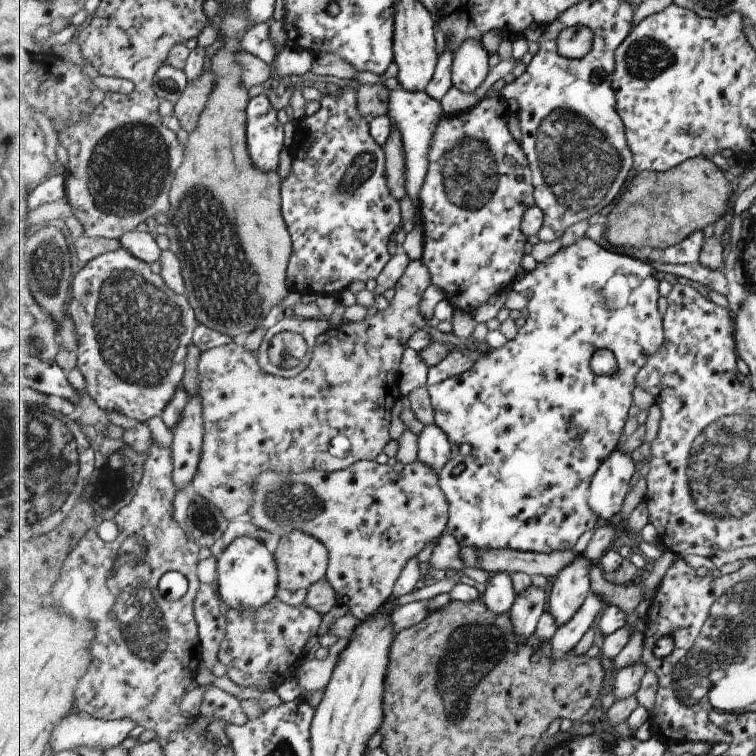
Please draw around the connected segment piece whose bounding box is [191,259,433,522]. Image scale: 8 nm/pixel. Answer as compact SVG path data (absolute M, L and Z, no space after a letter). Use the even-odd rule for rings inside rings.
M421 259L413 260L405 275L399 280L396 295L390 305L385 310L377 311L375 315L367 315L361 322L349 322L349 326L361 326L361 334L347 334L343 330L345 322L335 328L329 327L324 334L317 338L313 351L310 353L310 362L306 370L295 378L279 378L279 376L267 374L259 364L259 351L251 352L251 350L247 350L245 346L239 346L239 344L230 343L202 352L199 381L204 414L204 444L197 475L191 485L192 492L198 493L219 506L223 515L231 522L234 519L249 516L250 509L254 504L253 489L256 488L260 475L266 471L301 473L307 470L325 470L334 472L350 468L353 464L363 460L377 460L377 456L385 453L385 448L389 445L389 442L392 442L391 434L389 434L391 408L402 396L398 373L401 370L405 348L409 347L409 340L411 340L413 334L417 333L417 330L422 330L423 326L427 325L427 320L421 312L421 300L423 300L423 294L427 292L427 288L432 285L432 275L429 274L429 268L425 266ZM335 436L344 436L351 443L350 453L345 458L337 458L337 456L331 454L331 442L333 442Z

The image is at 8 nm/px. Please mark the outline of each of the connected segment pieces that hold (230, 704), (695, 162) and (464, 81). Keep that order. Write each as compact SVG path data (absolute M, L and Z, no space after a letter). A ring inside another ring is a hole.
M213 684L205 685L204 702L201 706L201 714L209 718L221 718L229 725L244 726L249 722L247 714L242 708L242 701Z
M697 157L667 171L638 173L606 220L604 237L613 247L659 249L684 242L697 230L717 224L727 210L733 186L730 177L709 158Z
M468 40L454 54L452 67L452 84L462 92L473 94L482 87L489 76L489 52L487 48L477 42Z

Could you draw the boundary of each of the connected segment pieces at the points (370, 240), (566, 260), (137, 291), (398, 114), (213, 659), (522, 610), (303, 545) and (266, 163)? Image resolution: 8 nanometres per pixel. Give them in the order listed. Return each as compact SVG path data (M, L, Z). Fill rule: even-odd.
M343 87L340 96L331 96L327 93L320 100L320 109L312 116L305 116L303 120L295 122L295 136L293 145L290 147L292 157L292 169L290 175L282 182L282 200L281 207L284 212L284 218L288 224L289 233L293 240L293 254L288 265L288 286L289 291L299 294L315 294L317 296L326 296L337 298L337 296L348 289L355 280L367 282L367 280L377 281L377 278L383 273L385 266L391 261L392 255L389 250L396 231L401 225L401 206L389 192L386 174L386 154L383 147L377 144L372 136L371 121L365 116L361 116L357 108L357 92L355 88Z
M583 238L577 244L571 244L571 246L564 247L562 250L559 250L555 256L549 258L549 260L545 260L545 262L541 262L537 264L534 272L526 273L526 275L521 278L521 280L517 280L513 284L513 290L522 294L526 294L529 292L531 294L531 299L528 303L528 311L530 315L526 320L524 326L518 330L516 337L513 340L507 341L503 346L498 349L493 349L491 352L485 353L483 358L479 360L477 364L471 368L465 374L461 374L460 376L451 378L446 382L441 382L440 384L435 384L434 386L428 387L428 392L430 394L433 410L435 412L435 419L438 423L442 424L442 427L446 430L449 438L454 441L467 441L471 446L471 452L467 456L456 456L449 460L447 464L445 464L445 469L439 472L440 474L440 486L441 490L445 492L445 497L449 502L449 513L450 520L448 523L448 529L446 533L451 534L457 538L457 542L459 542L460 547L475 547L476 549L481 550L515 550L519 552L532 551L537 553L553 553L558 551L571 550L575 548L575 544L579 542L579 538L585 534L589 529L593 530L600 526L602 523L599 520L599 516L593 512L592 508L589 506L589 488L591 488L593 483L593 478L595 474L601 469L601 466L610 458L611 454L615 453L619 444L619 438L623 436L623 428L625 428L625 422L629 420L629 410L631 410L631 406L633 406L633 390L637 388L637 374L640 373L642 369L647 365L653 356L657 356L664 349L665 346L665 330L664 330L664 316L661 315L661 310L659 310L659 306L657 306L657 302L659 302L659 278L657 278L657 271L653 266L651 266L651 262L647 260L637 260L637 258L633 258L633 256L627 256L623 254L619 254L617 252L611 252L609 250L605 250L601 244L597 244L597 242L591 240L590 238ZM601 349L610 350L613 352L613 356L617 360L617 372L613 373L611 376L601 376L595 374L592 368L592 359L593 354L598 353ZM459 464L464 465L464 469L459 474L455 474L453 470L459 466Z
M122 247L120 250L110 251L91 260L80 273L75 274L73 280L73 298L70 299L70 316L75 322L77 330L77 340L79 340L78 368L87 380L87 394L90 395L99 407L107 412L117 412L129 419L135 419L139 423L151 420L154 416L161 417L168 409L169 402L177 396L177 390L184 386L184 376L186 372L186 362L188 361L189 349L193 346L193 332L199 326L196 311L191 307L187 296L176 294L167 284L160 274L155 274L151 270L151 263L144 262L136 258L129 250Z
M399 87L394 89L389 96L388 117L393 124L397 124L403 138L405 162L407 162L405 190L407 190L407 197L414 207L414 226L417 226L421 223L421 188L425 188L425 180L427 180L427 172L429 172L431 144L433 144L439 122L445 122L445 118L449 118L449 115L440 102L426 94L425 91L409 92L407 89Z
M202 584L195 603L203 650L202 668L211 671L217 662L221 662L218 655L227 631L225 608L217 588L213 585Z
M531 586L527 592L518 594L516 598L509 618L512 618L517 640L521 644L525 644L537 630L539 618L545 613L545 606L548 605L547 592L545 592L545 588Z
M295 530L285 537L281 537L274 552L279 570L279 588L289 591L309 589L325 579L329 569L329 548L319 539L305 534L303 530Z
M264 93L252 98L248 105L248 148L251 159L263 174L276 172L283 147L285 132L275 106Z

